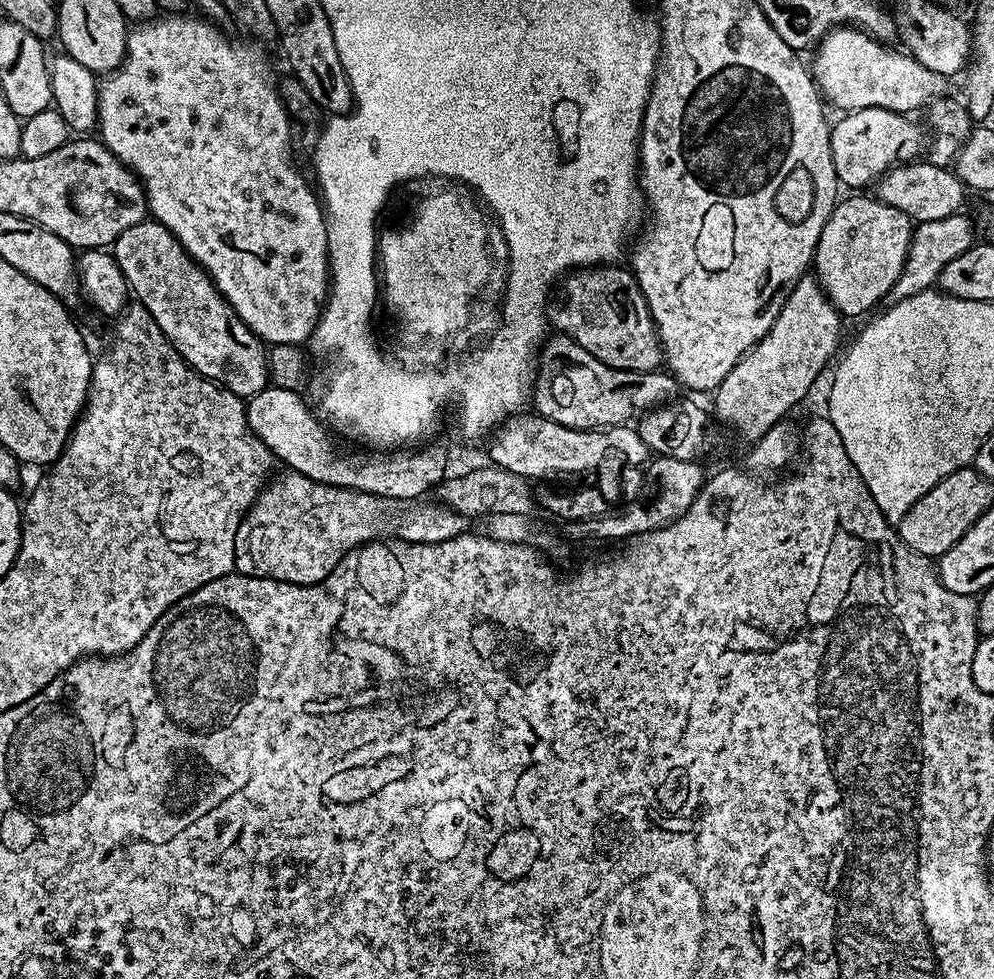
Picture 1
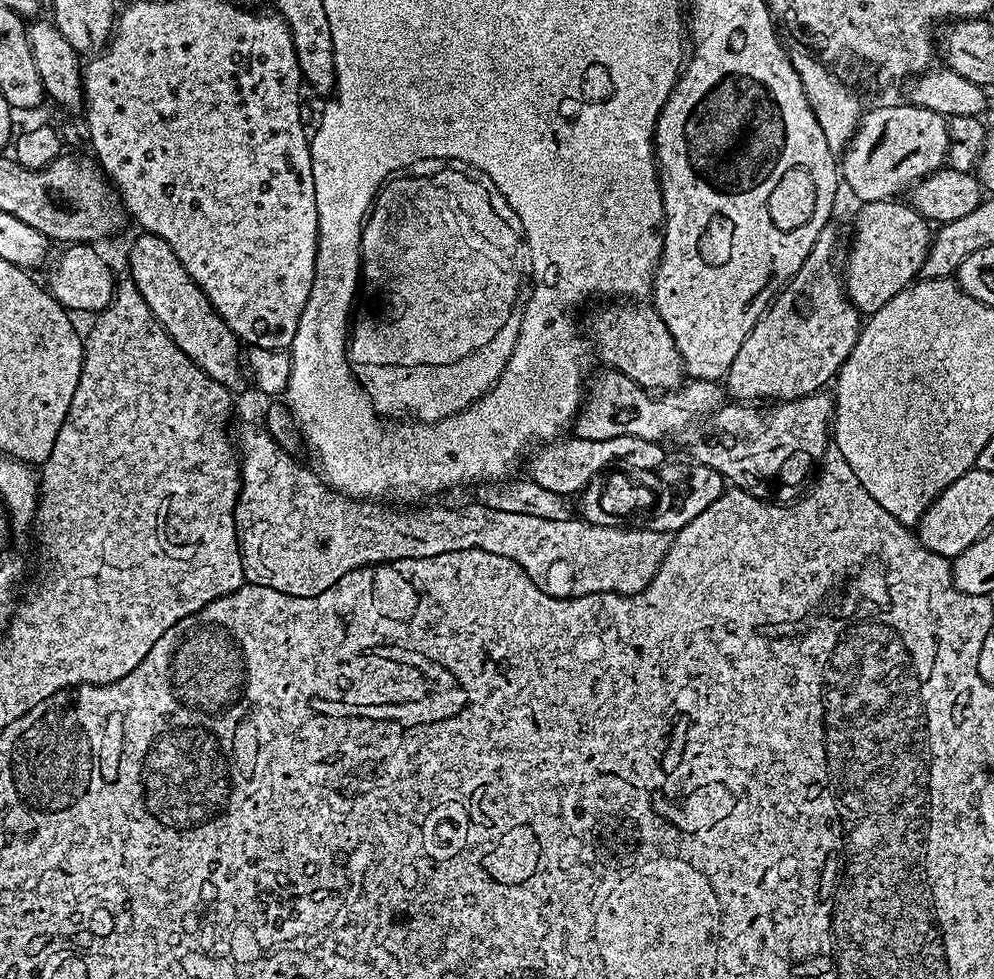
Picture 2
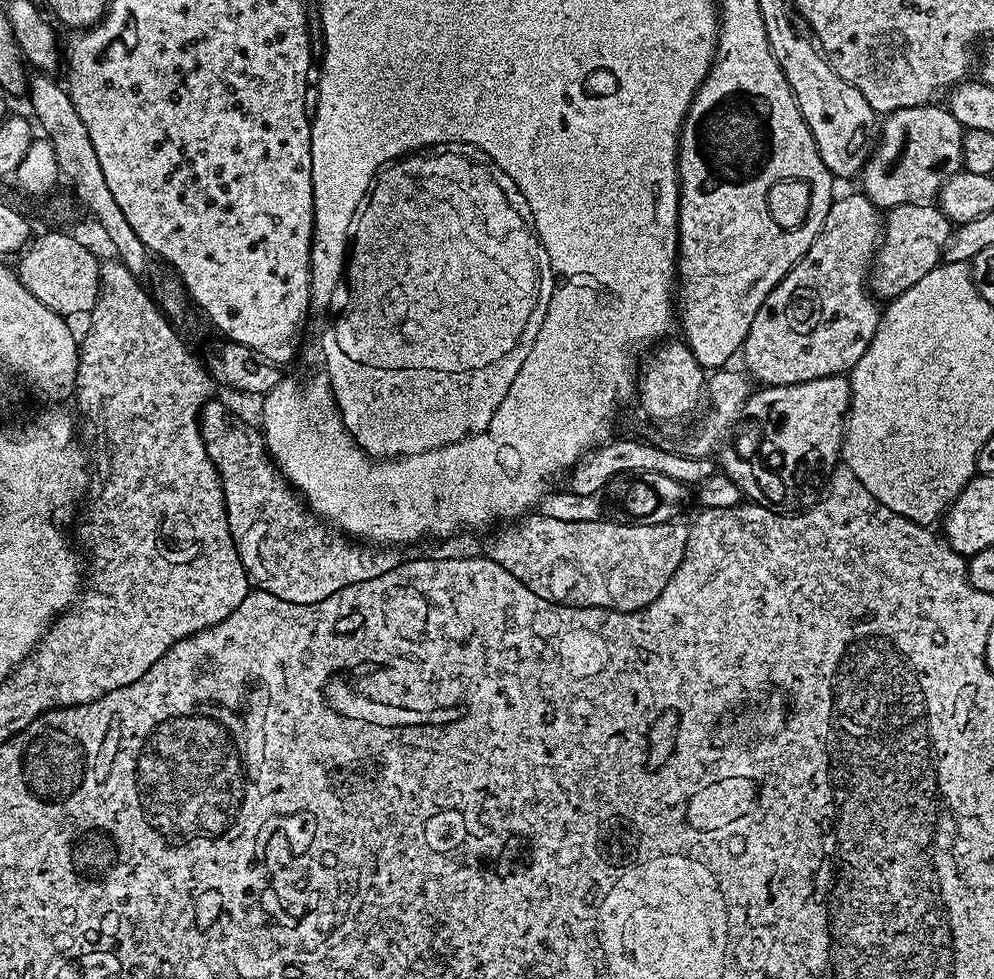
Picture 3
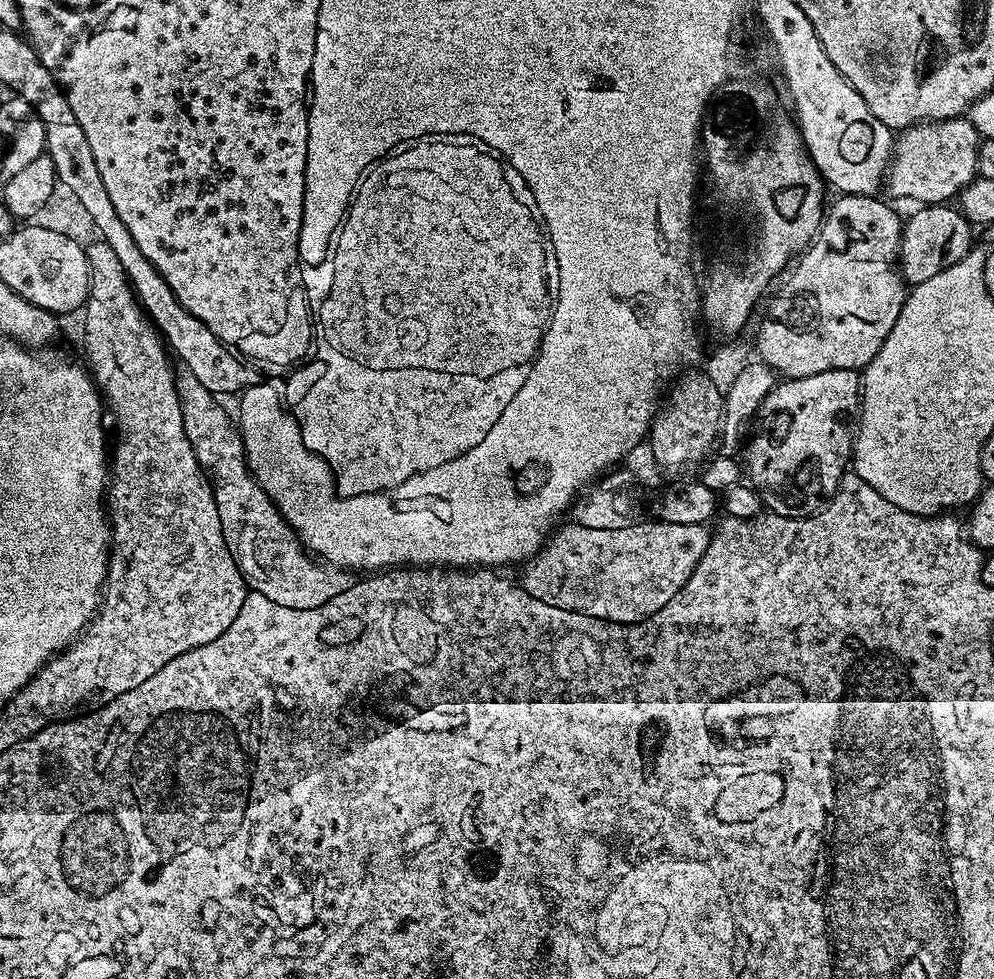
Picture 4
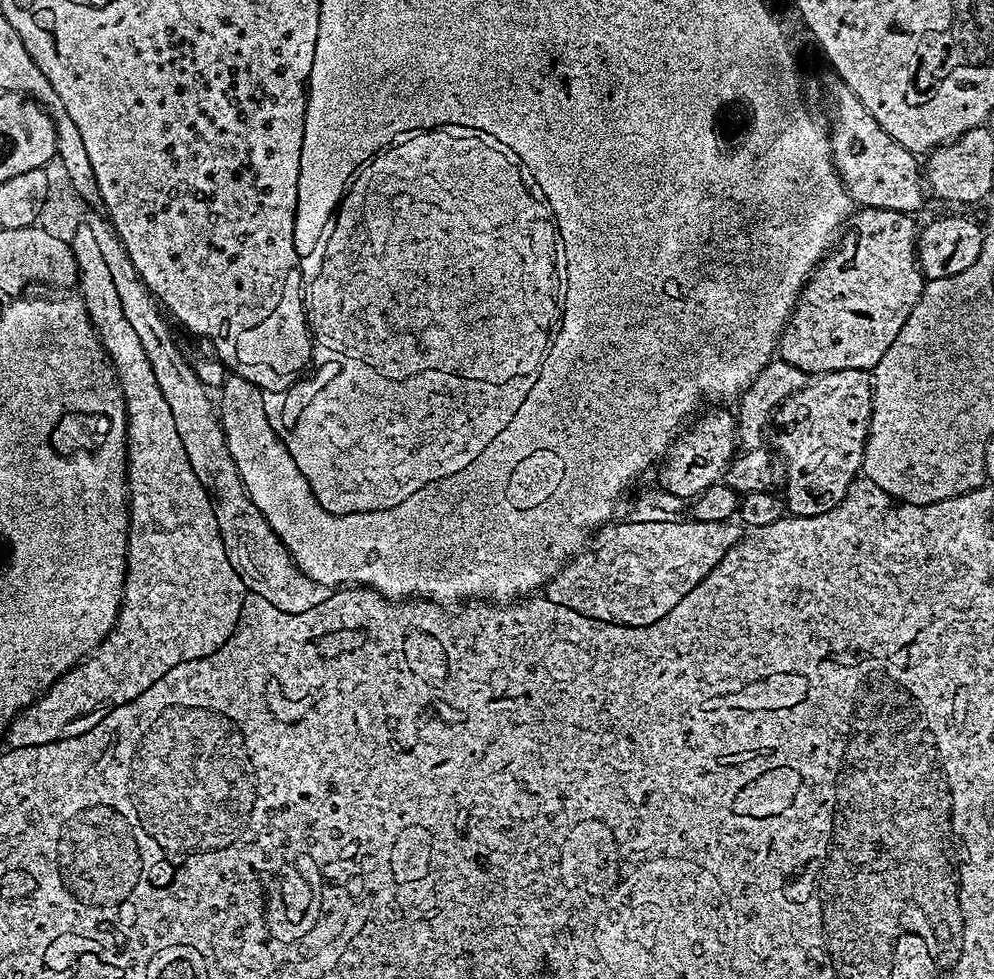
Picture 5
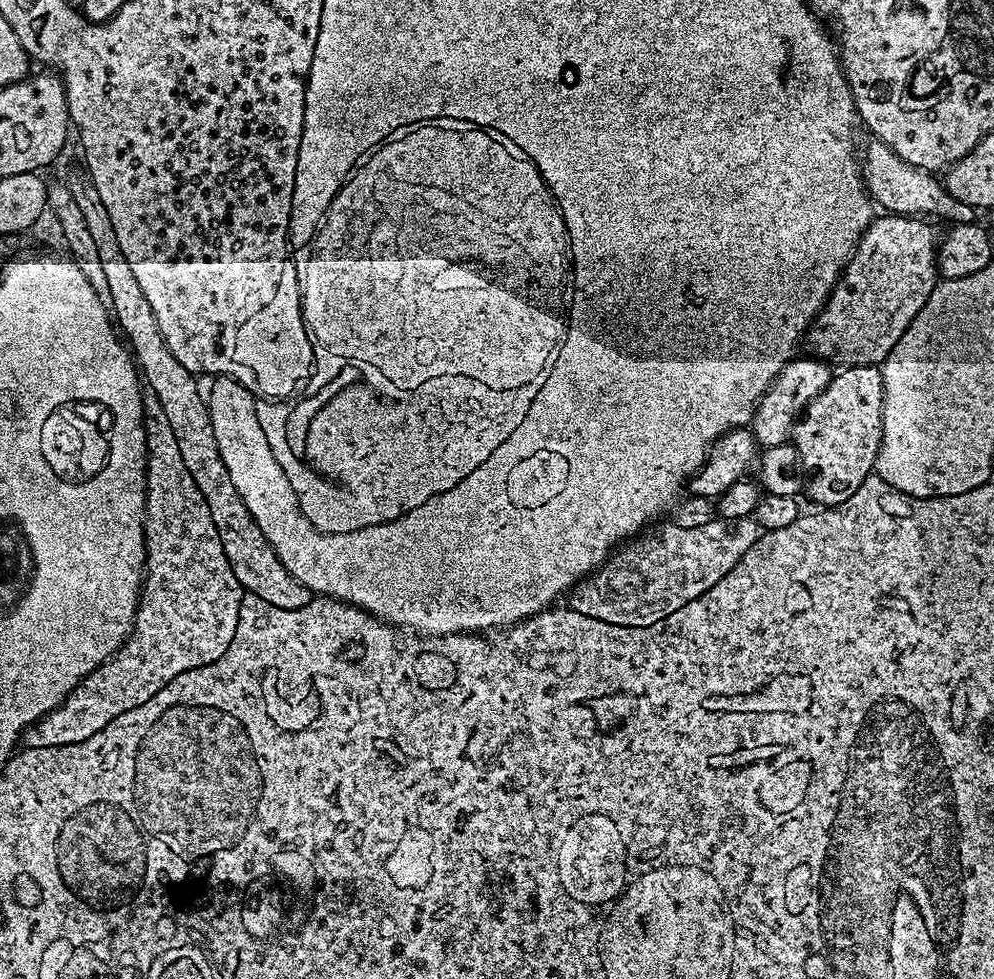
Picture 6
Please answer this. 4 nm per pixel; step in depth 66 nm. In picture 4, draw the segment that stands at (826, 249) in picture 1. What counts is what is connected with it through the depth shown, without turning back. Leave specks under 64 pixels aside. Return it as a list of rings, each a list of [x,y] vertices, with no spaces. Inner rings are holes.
[[[930,204],[915,209],[912,217],[905,219],[900,233],[900,254],[898,267],[905,285],[915,286],[934,278],[944,267],[962,262],[966,254],[974,247],[972,241],[973,225],[968,223],[959,207],[948,204]]]

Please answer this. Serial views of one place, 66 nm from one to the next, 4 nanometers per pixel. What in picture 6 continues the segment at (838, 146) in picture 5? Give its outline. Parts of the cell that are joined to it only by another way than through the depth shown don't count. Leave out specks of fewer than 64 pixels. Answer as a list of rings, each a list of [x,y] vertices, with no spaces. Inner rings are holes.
[[[872,140],[861,153],[861,176],[864,186],[873,203],[885,213],[891,215],[911,216],[913,218],[928,218],[930,214],[948,220],[952,224],[974,224],[978,220],[978,210],[950,195],[948,189],[931,172],[910,166],[903,162],[884,143]]]

